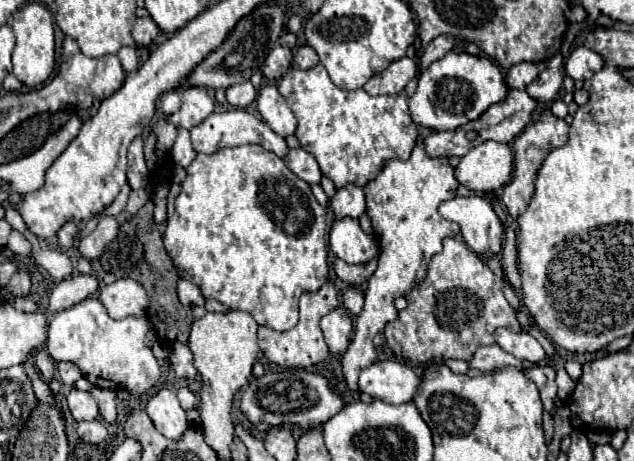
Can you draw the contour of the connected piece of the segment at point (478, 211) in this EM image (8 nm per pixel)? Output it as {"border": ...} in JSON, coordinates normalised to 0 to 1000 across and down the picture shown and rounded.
{"border":[[[718,427],[708,432],[702,440],[696,440],[692,462],[708,475],[724,484],[727,492],[727,510],[733,518],[733,527],[740,531],[743,544],[749,544],[756,557],[784,557],[790,549],[790,531],[793,531],[793,488],[784,479],[784,466],[774,449],[771,436],[759,432],[759,427]]]}

